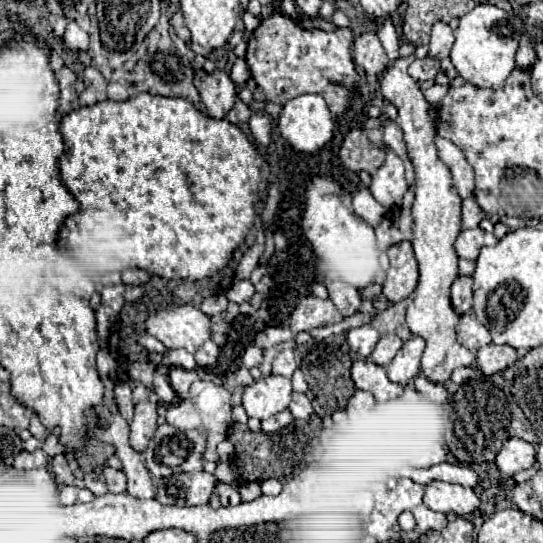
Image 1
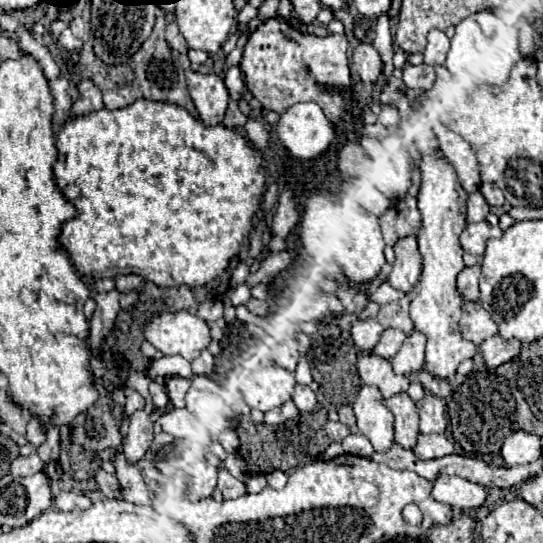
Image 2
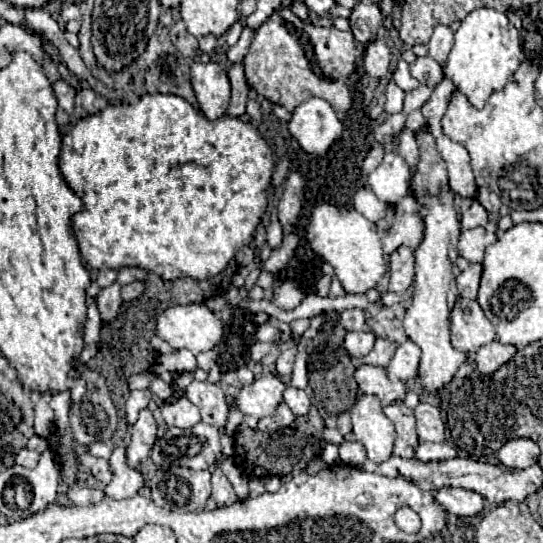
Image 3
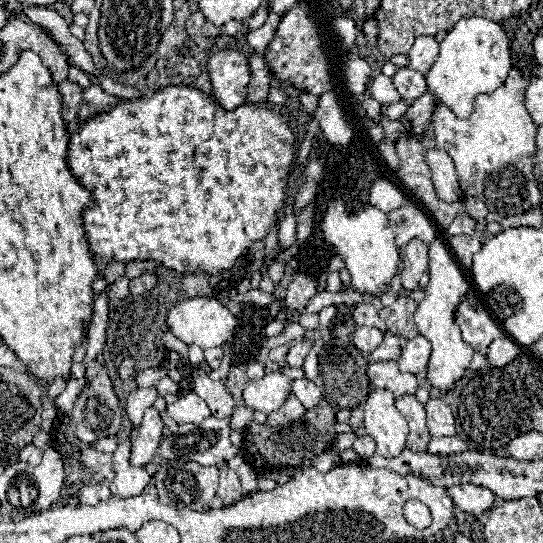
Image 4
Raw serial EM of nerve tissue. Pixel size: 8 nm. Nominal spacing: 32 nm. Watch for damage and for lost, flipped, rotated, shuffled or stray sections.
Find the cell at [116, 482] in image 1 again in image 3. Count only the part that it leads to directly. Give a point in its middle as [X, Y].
[99, 468]

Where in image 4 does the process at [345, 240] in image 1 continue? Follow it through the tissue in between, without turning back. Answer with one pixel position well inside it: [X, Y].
[362, 238]

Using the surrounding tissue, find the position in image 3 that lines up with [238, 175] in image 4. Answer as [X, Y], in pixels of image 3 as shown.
[221, 185]

